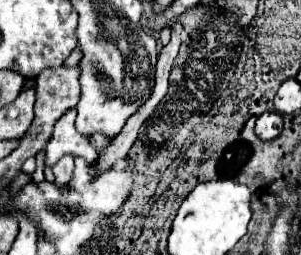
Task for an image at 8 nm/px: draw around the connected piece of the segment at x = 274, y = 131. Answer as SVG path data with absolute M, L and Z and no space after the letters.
M265 112L257 118L255 132L261 140L273 140L283 130L283 116L279 112Z

